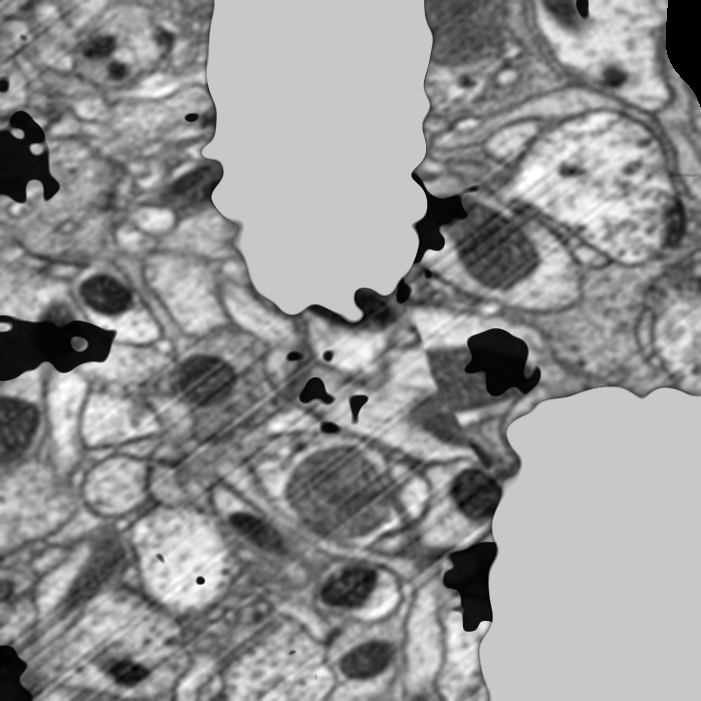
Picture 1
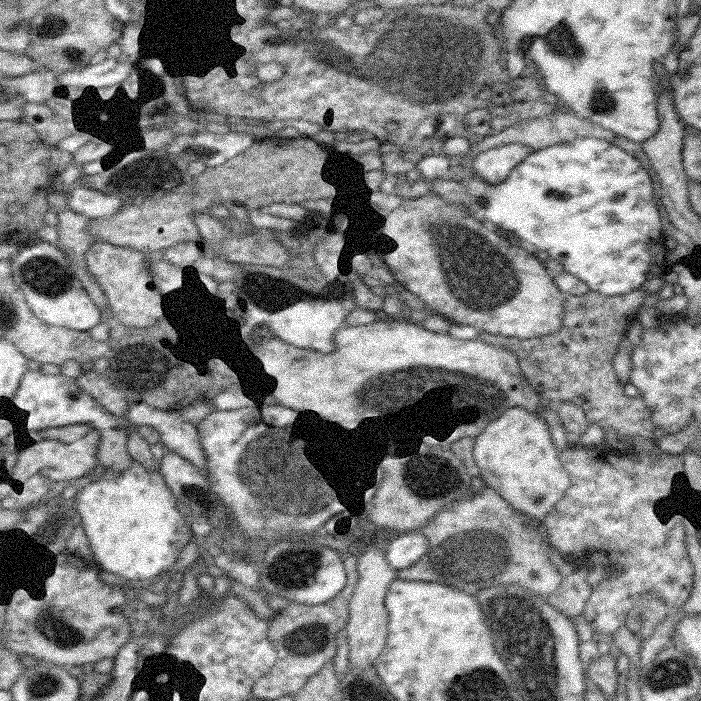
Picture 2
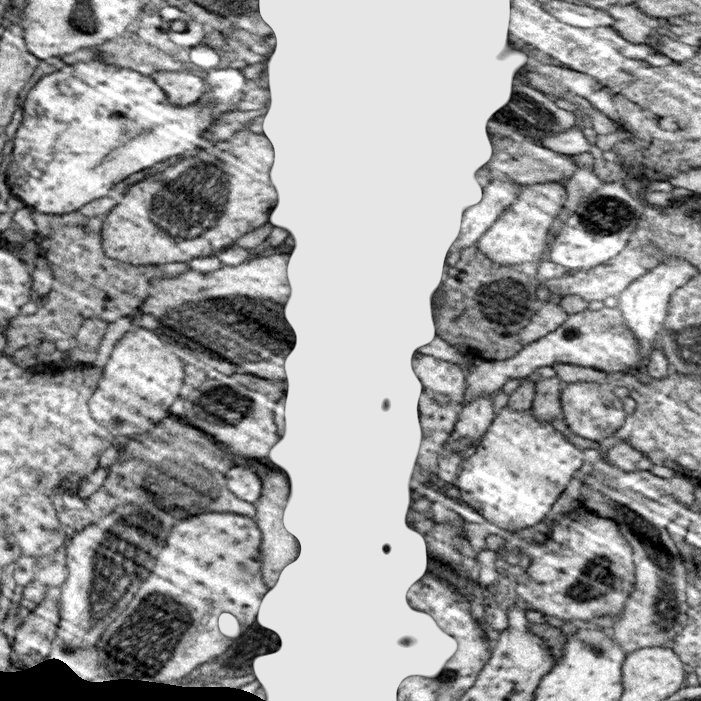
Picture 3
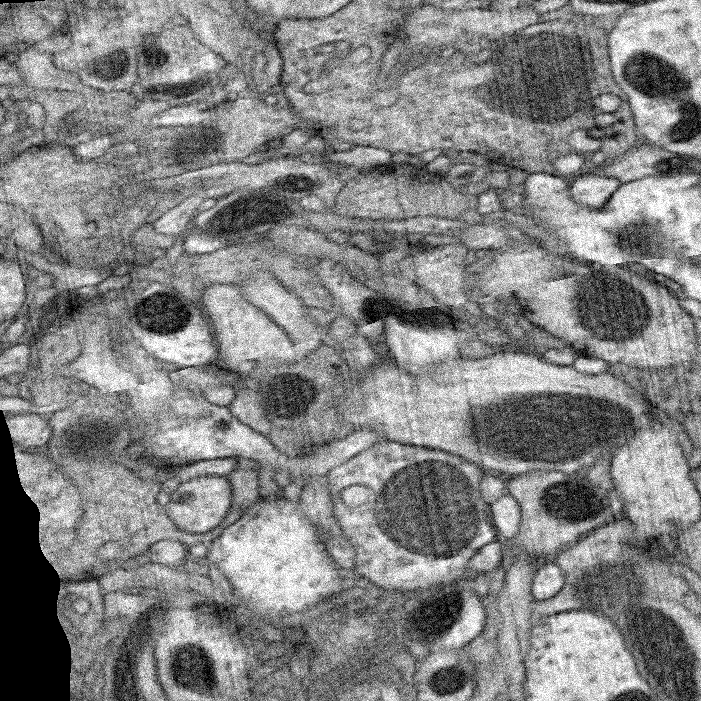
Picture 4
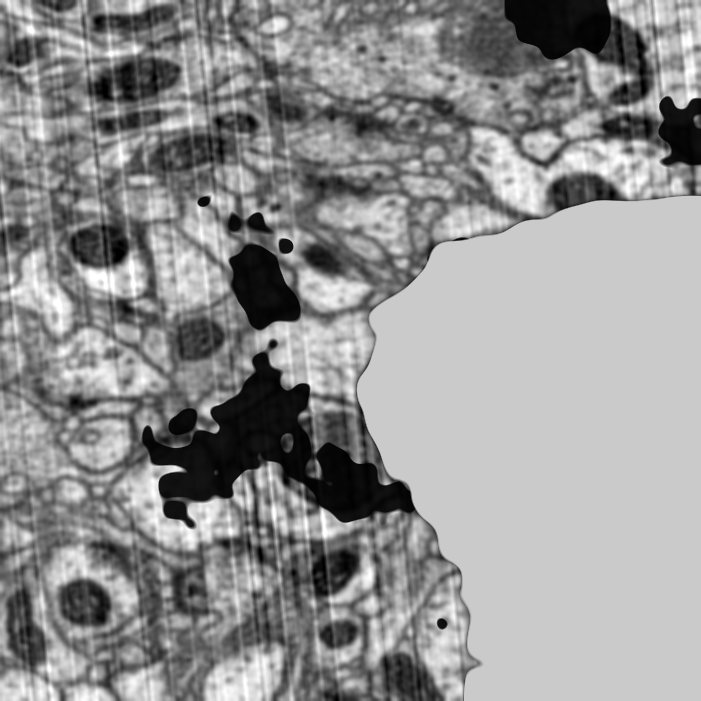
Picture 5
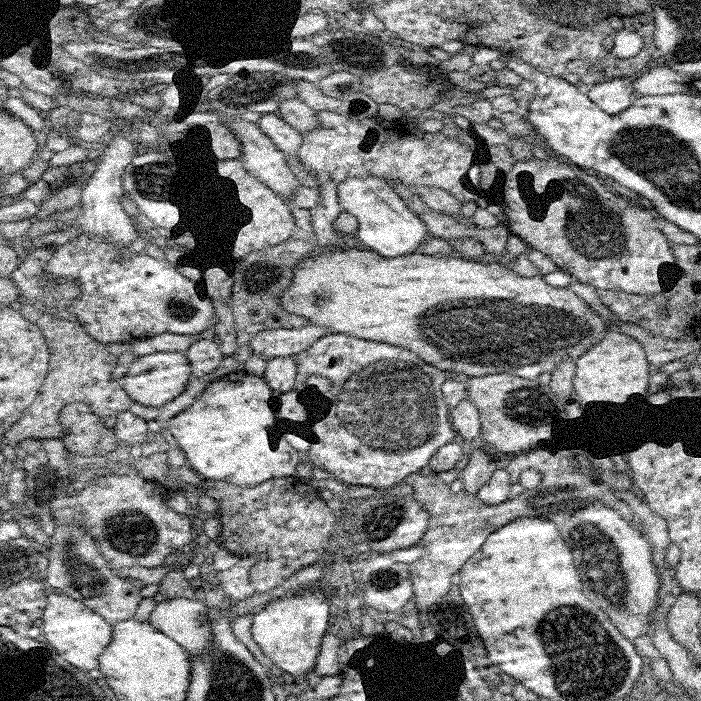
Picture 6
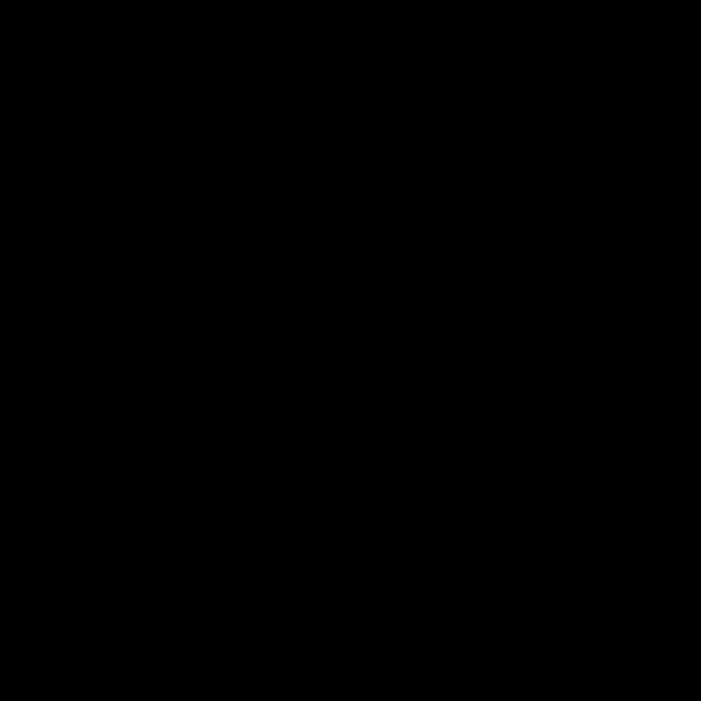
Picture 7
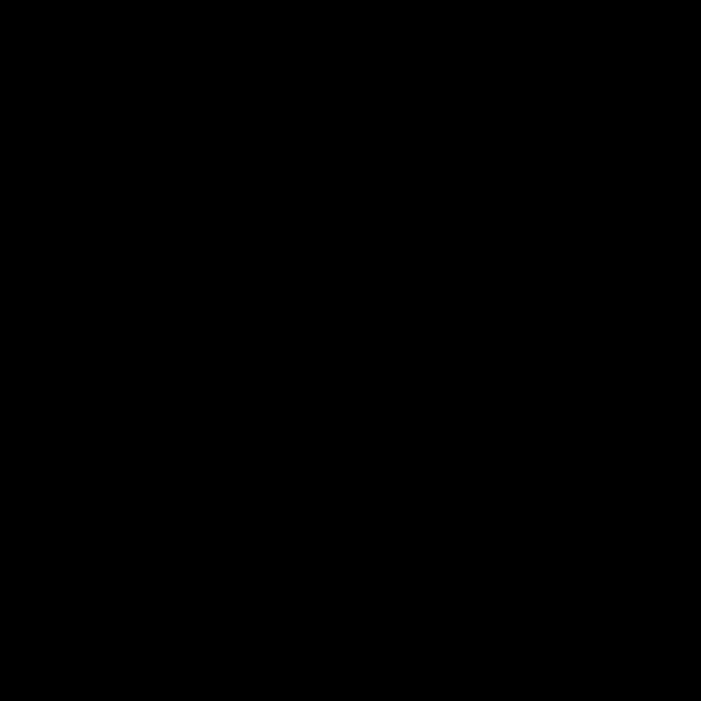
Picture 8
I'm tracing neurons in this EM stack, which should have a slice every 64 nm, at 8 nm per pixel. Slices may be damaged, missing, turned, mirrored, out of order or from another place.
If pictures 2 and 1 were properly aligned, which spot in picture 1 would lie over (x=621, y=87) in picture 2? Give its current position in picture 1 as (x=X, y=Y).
(x=630, y=58)

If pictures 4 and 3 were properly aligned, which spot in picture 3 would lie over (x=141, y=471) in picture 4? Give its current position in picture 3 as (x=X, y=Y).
(x=652, y=379)

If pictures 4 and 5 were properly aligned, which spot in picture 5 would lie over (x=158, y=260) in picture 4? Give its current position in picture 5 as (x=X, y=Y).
(x=101, y=192)

